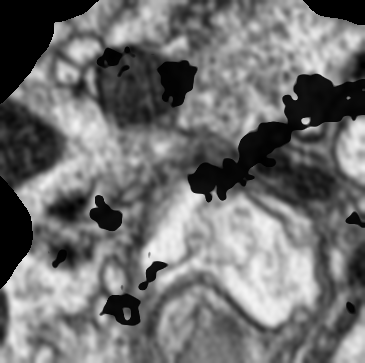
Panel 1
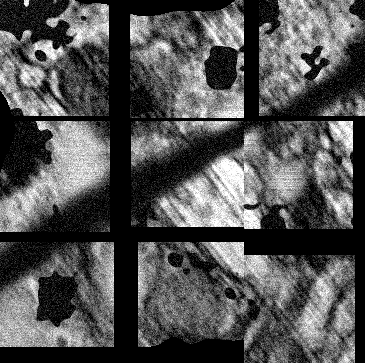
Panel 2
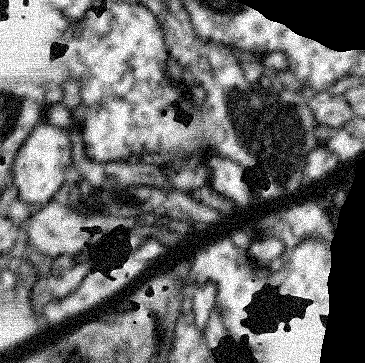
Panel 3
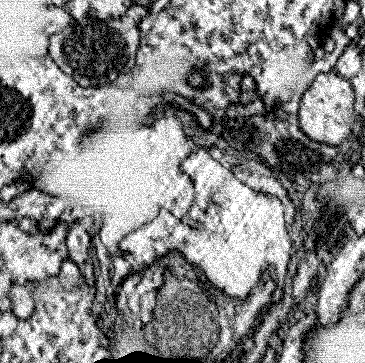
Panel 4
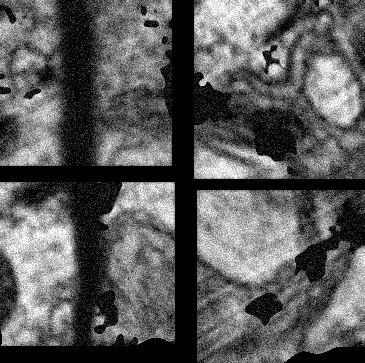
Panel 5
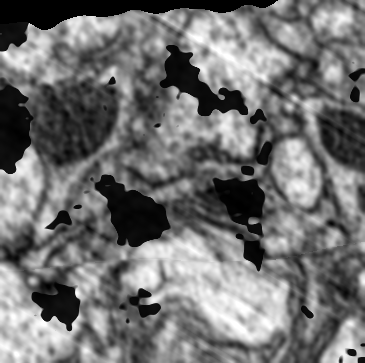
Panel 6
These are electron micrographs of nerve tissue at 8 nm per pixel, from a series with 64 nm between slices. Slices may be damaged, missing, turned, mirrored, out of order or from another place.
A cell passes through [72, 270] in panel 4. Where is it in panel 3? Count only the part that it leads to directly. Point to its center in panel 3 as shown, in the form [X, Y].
[214, 334]

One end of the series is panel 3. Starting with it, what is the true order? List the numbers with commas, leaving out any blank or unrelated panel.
3, 6, 5, 1, 2, 4

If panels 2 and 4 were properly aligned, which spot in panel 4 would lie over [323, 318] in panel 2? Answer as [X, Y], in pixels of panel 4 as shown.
[339, 302]

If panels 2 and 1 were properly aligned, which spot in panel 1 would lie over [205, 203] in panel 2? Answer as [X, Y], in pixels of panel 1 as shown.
[245, 259]

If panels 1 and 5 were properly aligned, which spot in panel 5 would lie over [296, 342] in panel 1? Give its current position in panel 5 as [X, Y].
[286, 297]

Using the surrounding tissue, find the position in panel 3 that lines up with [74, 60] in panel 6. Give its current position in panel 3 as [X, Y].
[271, 63]

